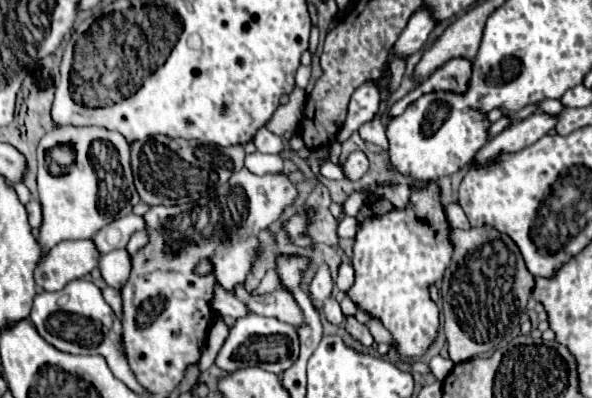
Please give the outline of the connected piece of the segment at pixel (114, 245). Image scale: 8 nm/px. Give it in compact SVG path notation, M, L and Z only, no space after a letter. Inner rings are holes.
M129 214L129 216L123 216L123 218L117 218L115 222L107 224L105 228L101 228L91 240L99 252L99 256L111 252L111 250L117 250L117 248L125 248L131 234L137 232L137 230L143 230L145 228L145 220L143 216L135 216L135 214Z

